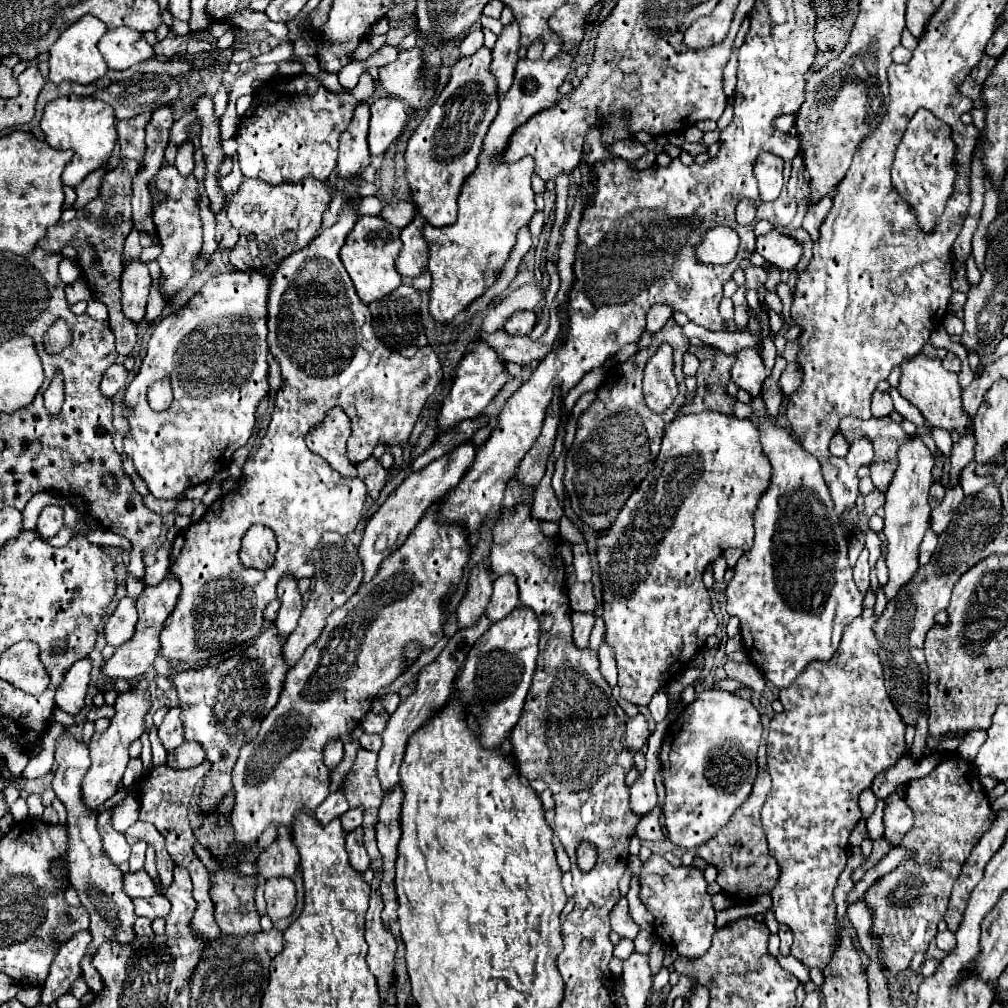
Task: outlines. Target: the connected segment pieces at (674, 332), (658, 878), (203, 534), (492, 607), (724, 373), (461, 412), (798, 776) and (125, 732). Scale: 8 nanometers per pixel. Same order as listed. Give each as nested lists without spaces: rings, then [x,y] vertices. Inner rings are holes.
[[[670,319],[670,321],[664,325],[662,331],[658,331],[658,333],[652,335],[652,339],[654,339],[654,343],[652,343],[650,351],[658,349],[658,345],[662,345],[662,343],[670,343],[670,345],[676,349],[676,371],[678,371],[678,383],[684,383],[684,375],[682,375],[682,363],[684,363],[684,361],[682,361],[682,357],[684,357],[684,353],[686,353],[688,339],[684,337],[682,327],[676,325],[676,323]]]
[[[652,855],[640,871],[640,899],[646,909],[654,915],[654,931],[656,937],[666,945],[672,945],[678,955],[686,957],[702,957],[712,943],[714,935],[714,917],[716,911],[712,907],[712,897],[706,893],[706,879],[702,871],[694,865],[690,867],[672,867],[664,857]]]
[[[366,101],[358,103],[354,109],[354,117],[348,129],[340,135],[340,155],[338,155],[338,173],[344,179],[344,193],[352,195],[354,199],[350,205],[340,213],[336,225],[324,229],[320,237],[316,237],[308,247],[302,251],[292,253],[292,257],[284,259],[280,267],[272,273],[272,289],[268,299],[268,345],[270,353],[278,359],[282,369],[282,389],[276,393],[276,407],[272,411],[272,421],[268,425],[266,435],[256,453],[252,453],[242,469],[242,477],[238,479],[236,493],[222,495],[216,499],[202,521],[190,525],[180,531],[174,543],[184,543],[178,553],[170,559],[170,571],[182,583],[182,595],[176,609],[164,621],[160,643],[162,655],[168,661],[184,661],[196,663],[214,655],[220,655],[228,649],[234,649],[248,639],[256,637],[264,627],[264,607],[276,599],[276,585],[284,573],[296,575],[296,579],[312,577],[312,549],[318,545],[322,533],[336,531],[348,535],[356,529],[360,521],[360,513],[366,501],[366,485],[358,477],[340,477],[328,461],[320,455],[314,455],[308,447],[304,437],[328,415],[328,411],[340,405],[346,415],[350,417],[351,434],[347,441],[347,456],[355,464],[368,459],[376,445],[402,445],[408,441],[416,419],[420,417],[426,399],[438,383],[442,381],[442,367],[438,363],[436,353],[426,345],[418,349],[418,353],[410,359],[400,357],[400,353],[392,353],[384,349],[376,335],[372,333],[372,315],[370,309],[360,301],[356,289],[340,261],[340,249],[346,241],[346,235],[354,227],[358,219],[358,185],[354,181],[356,175],[362,175],[362,169],[370,165],[370,151],[368,151],[368,121],[370,121],[370,105]],[[252,523],[264,523],[270,527],[278,541],[276,563],[266,571],[244,569],[238,551],[244,533],[252,527]]]
[[[502,575],[494,581],[494,591],[490,597],[490,603],[486,607],[488,617],[496,623],[502,621],[512,609],[518,607],[518,585],[516,585],[516,577],[512,575]]]
[[[708,345],[690,347],[690,351],[700,359],[700,367],[696,371],[698,389],[696,401],[692,399],[692,403],[686,405],[682,411],[692,413],[694,407],[704,407],[724,415],[734,413],[734,403],[738,401],[738,387],[730,379],[730,369],[734,365],[736,355],[726,355],[724,351]]]
[[[478,341],[470,347],[470,351],[462,357],[458,369],[456,369],[456,375],[454,375],[454,385],[452,385],[452,391],[450,395],[444,399],[440,411],[438,411],[438,423],[440,423],[440,429],[446,431],[450,425],[456,425],[458,421],[464,421],[464,419],[474,419],[478,417],[486,407],[488,403],[496,397],[496,393],[504,387],[504,383],[508,381],[508,371],[506,371],[506,365],[504,361],[498,357],[498,353],[484,341]]]
[[[864,609],[862,615],[846,627],[840,649],[832,661],[808,665],[800,681],[780,691],[784,713],[770,721],[768,769],[772,775],[772,791],[762,807],[762,825],[770,855],[780,865],[780,879],[772,889],[772,909],[776,921],[788,925],[794,933],[792,955],[810,969],[826,967],[834,953],[836,905],[832,891],[838,875],[846,867],[850,831],[862,819],[858,795],[872,785],[880,771],[892,767],[908,749],[904,739],[906,725],[884,687],[884,673],[878,657],[880,645],[872,633],[874,621],[878,621],[874,611]]]
[[[144,681],[138,685],[138,689],[132,689],[130,693],[120,693],[114,705],[116,715],[110,719],[110,727],[104,733],[94,733],[94,737],[90,739],[92,765],[82,785],[84,785],[84,801],[88,801],[88,805],[92,805],[94,809],[98,809],[100,803],[110,799],[118,791],[126,763],[130,761],[130,755],[128,755],[130,741],[140,739],[140,735],[144,733],[144,717],[152,707],[150,695],[146,691],[148,691],[148,683]]]

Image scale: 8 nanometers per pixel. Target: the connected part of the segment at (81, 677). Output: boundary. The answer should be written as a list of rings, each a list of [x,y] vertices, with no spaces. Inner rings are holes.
[[[90,659],[76,661],[76,665],[72,665],[70,671],[66,673],[60,689],[56,689],[54,703],[70,715],[78,715],[84,707],[90,683],[90,669],[92,669]]]

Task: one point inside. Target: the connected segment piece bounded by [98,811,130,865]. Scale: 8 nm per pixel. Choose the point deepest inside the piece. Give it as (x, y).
(118, 850)

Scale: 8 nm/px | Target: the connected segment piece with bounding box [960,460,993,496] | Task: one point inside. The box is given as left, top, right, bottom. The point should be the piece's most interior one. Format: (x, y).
(970, 482)

